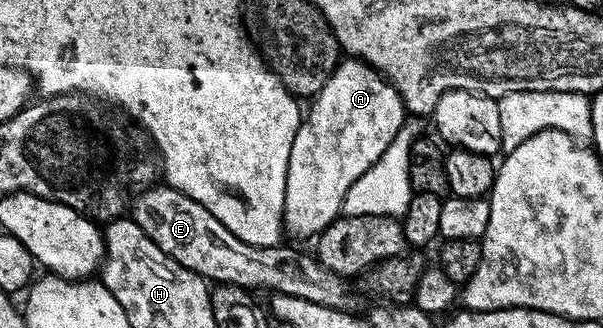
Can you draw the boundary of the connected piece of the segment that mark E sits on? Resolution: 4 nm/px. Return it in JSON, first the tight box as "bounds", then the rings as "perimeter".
{"bounds":[130,185,356,312],"perimeter":[[[153,185],[143,188],[131,200],[130,218],[144,230],[146,237],[166,253],[174,257],[178,265],[198,273],[202,278],[219,285],[229,283],[235,287],[269,287],[269,292],[289,294],[291,297],[305,298],[317,305],[330,309],[355,312],[356,295],[345,276],[334,273],[322,265],[315,254],[295,251],[292,247],[255,247],[243,243],[210,209],[198,201],[186,197],[178,189],[167,185]]]}

